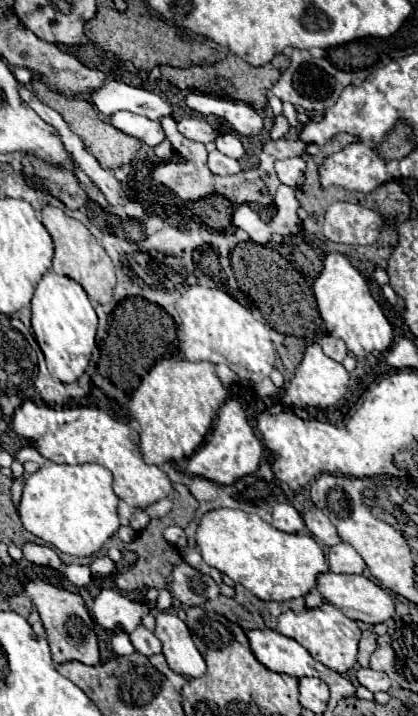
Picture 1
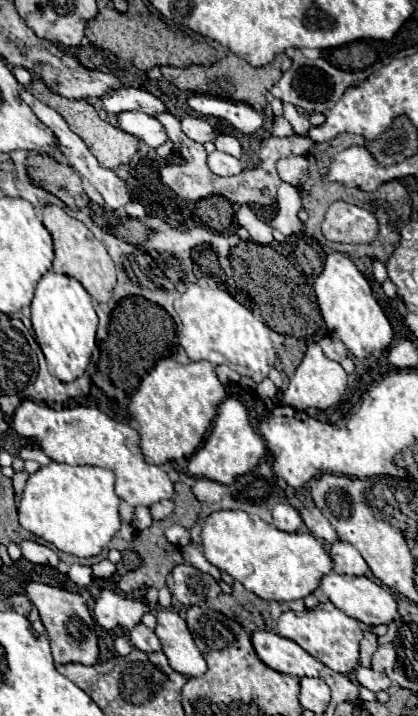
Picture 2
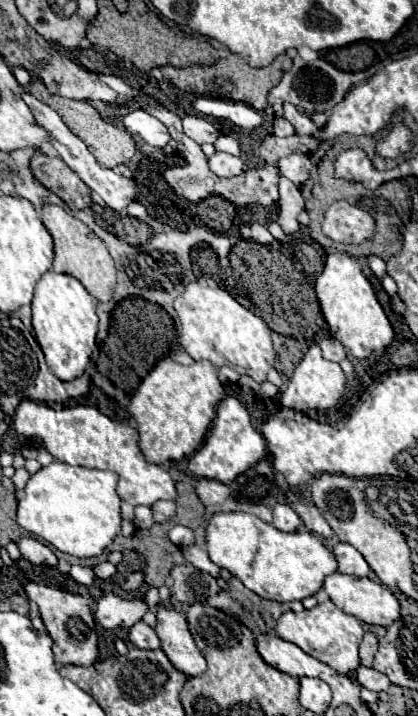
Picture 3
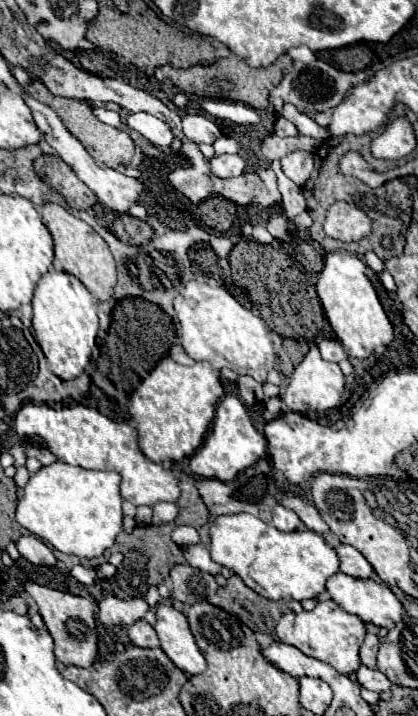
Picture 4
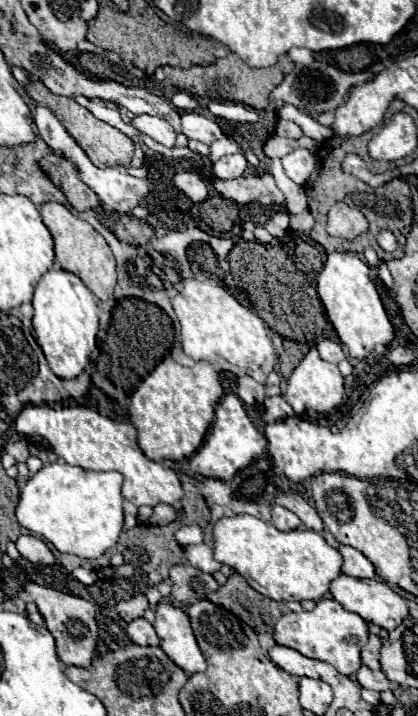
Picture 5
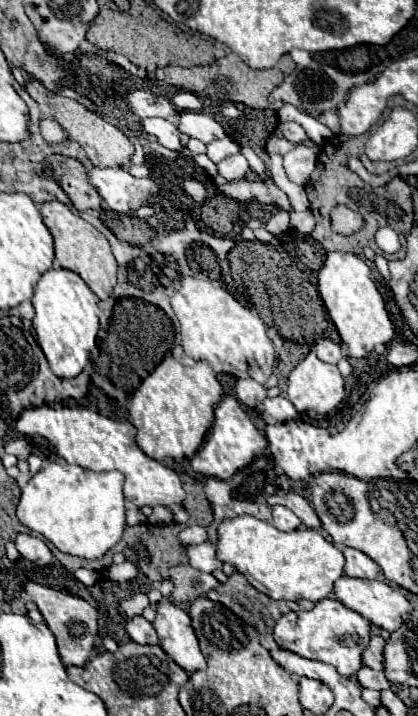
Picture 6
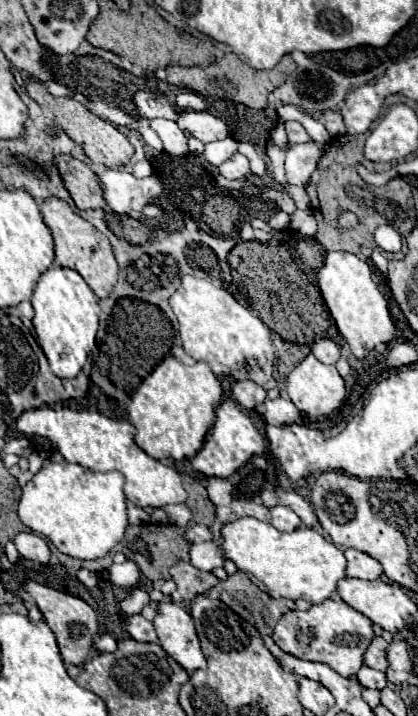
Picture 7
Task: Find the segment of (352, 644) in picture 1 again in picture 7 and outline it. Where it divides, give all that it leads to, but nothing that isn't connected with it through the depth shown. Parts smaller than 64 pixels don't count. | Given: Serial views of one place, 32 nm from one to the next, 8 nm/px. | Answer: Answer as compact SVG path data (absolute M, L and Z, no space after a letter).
M328 598L306 612L286 612L278 620L272 638L288 654L300 656L302 660L324 662L340 676L354 676L362 668L362 656L372 642L372 636L372 622L364 614L350 608L340 598Z

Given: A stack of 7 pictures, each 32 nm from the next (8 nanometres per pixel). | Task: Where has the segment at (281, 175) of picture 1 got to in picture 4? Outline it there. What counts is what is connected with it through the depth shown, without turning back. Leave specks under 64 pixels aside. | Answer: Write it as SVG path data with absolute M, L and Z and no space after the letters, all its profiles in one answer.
M302 150L284 156L284 158L280 160L280 164L282 164L284 174L286 174L294 184L298 184L298 186L302 186L302 184L310 178L310 174L312 174L312 170L314 170L314 158L312 158L312 154L310 154L310 152L302 152Z

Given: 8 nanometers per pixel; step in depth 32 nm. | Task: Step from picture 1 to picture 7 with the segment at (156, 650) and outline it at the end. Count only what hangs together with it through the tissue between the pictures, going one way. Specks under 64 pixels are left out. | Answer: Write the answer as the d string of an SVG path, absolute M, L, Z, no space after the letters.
M142 614L130 616L126 620L126 632L138 642L158 642L158 636L156 636L152 622L148 622Z

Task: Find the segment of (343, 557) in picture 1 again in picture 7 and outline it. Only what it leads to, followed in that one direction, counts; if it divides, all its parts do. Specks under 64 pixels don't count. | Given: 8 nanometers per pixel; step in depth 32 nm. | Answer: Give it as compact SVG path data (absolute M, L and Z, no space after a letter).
M346 548L344 556L348 560L346 566L346 576L350 578L362 578L362 580L378 580L382 576L382 566L378 560L370 558L368 554L354 550L354 548Z

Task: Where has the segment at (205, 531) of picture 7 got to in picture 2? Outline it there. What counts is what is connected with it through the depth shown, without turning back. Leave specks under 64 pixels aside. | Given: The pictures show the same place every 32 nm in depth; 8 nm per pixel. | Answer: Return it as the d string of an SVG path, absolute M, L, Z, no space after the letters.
M170 526L166 530L166 538L176 546L176 548L184 548L188 542L190 542L190 534L186 528L182 526Z

